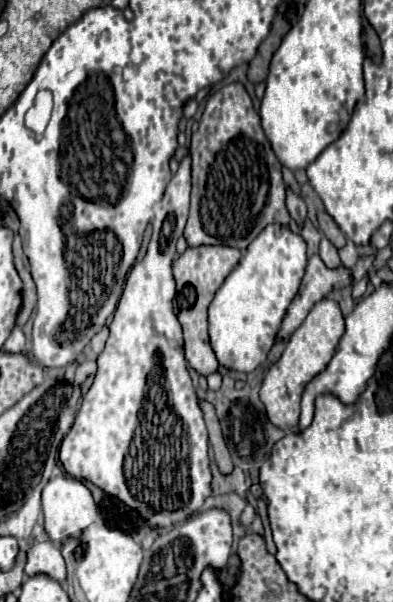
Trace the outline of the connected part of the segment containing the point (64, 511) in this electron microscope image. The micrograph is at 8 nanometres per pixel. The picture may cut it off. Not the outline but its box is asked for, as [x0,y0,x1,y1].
[42,473,98,541]

